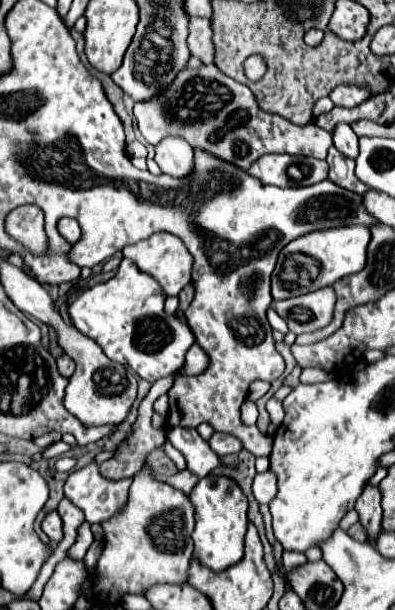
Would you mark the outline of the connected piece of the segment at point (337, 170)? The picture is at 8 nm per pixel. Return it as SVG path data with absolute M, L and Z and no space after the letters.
M335 146L329 148L329 156L327 156L327 164L329 164L329 178L351 190L351 192L357 192L357 194L365 194L369 192L369 186L365 186L357 176L355 176L355 162L347 156L343 156Z

